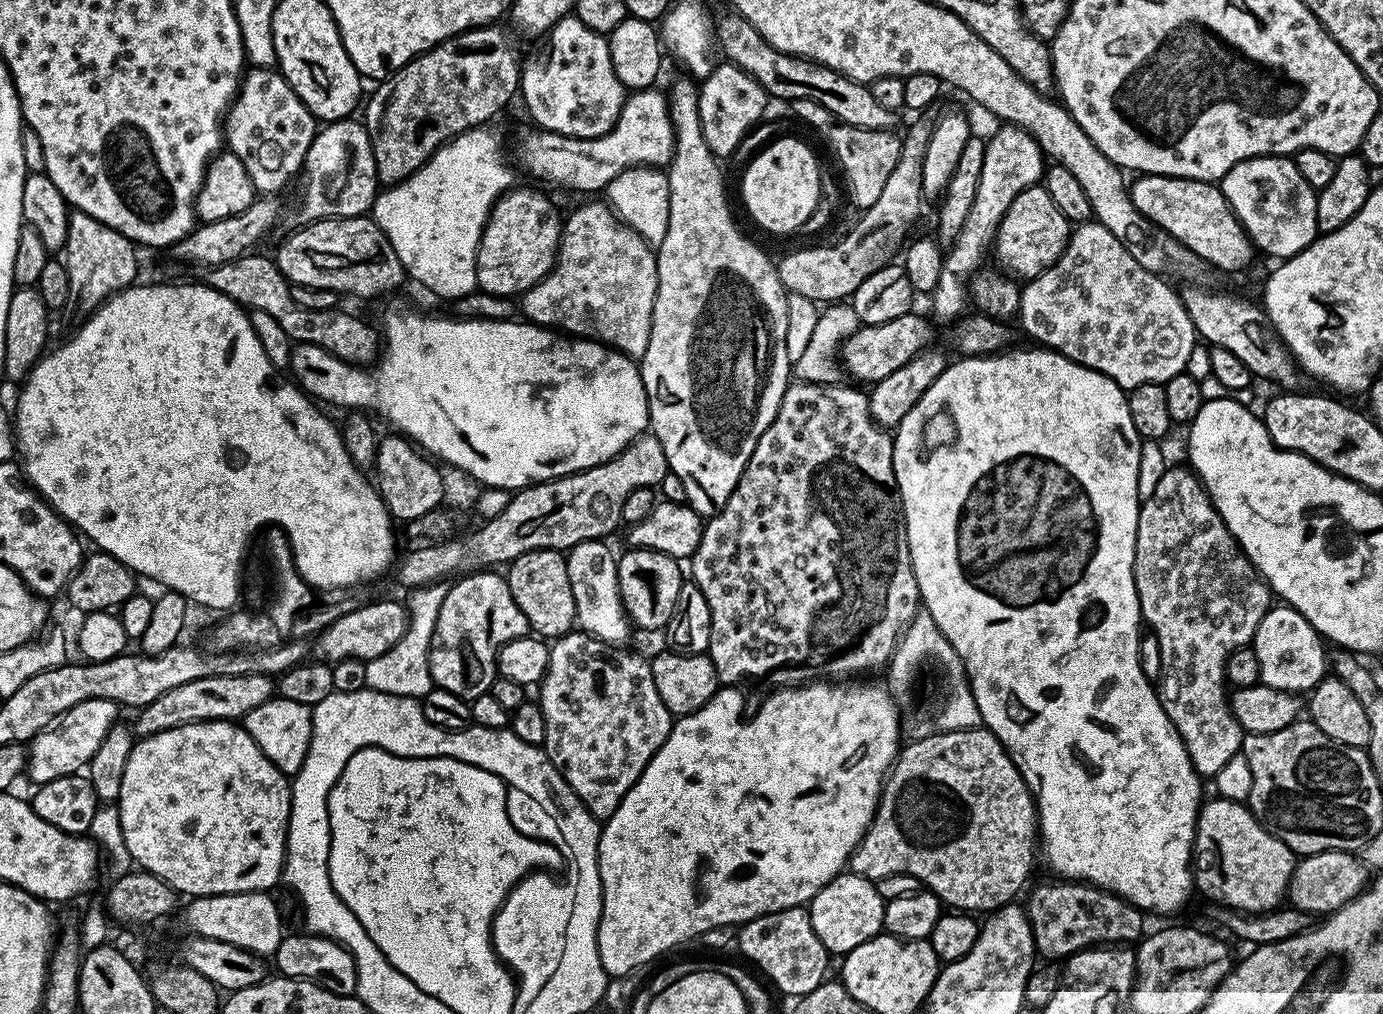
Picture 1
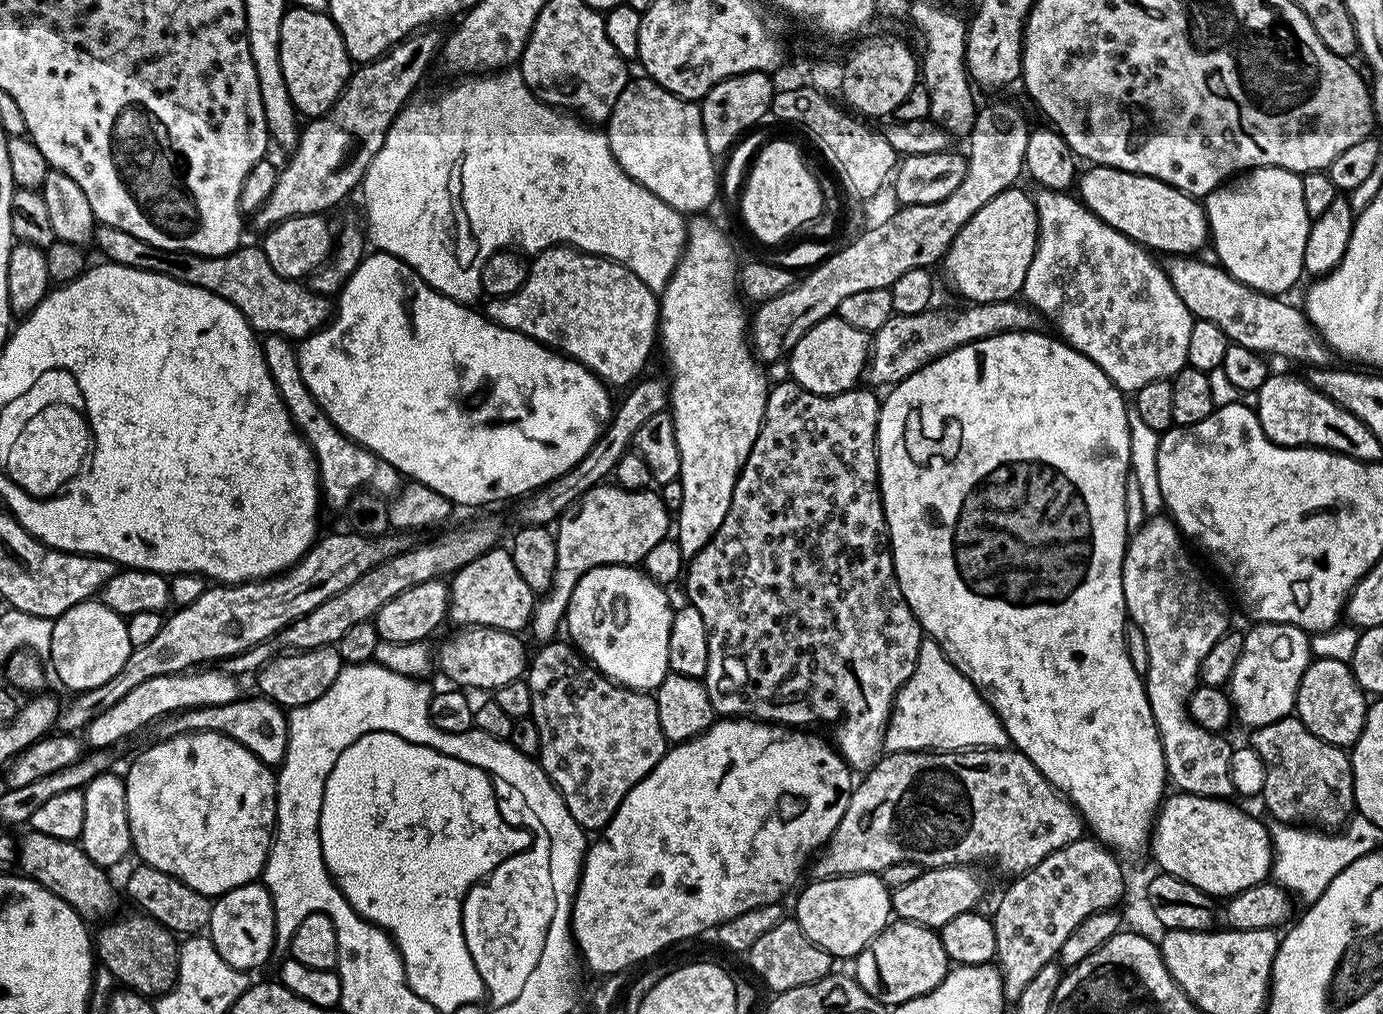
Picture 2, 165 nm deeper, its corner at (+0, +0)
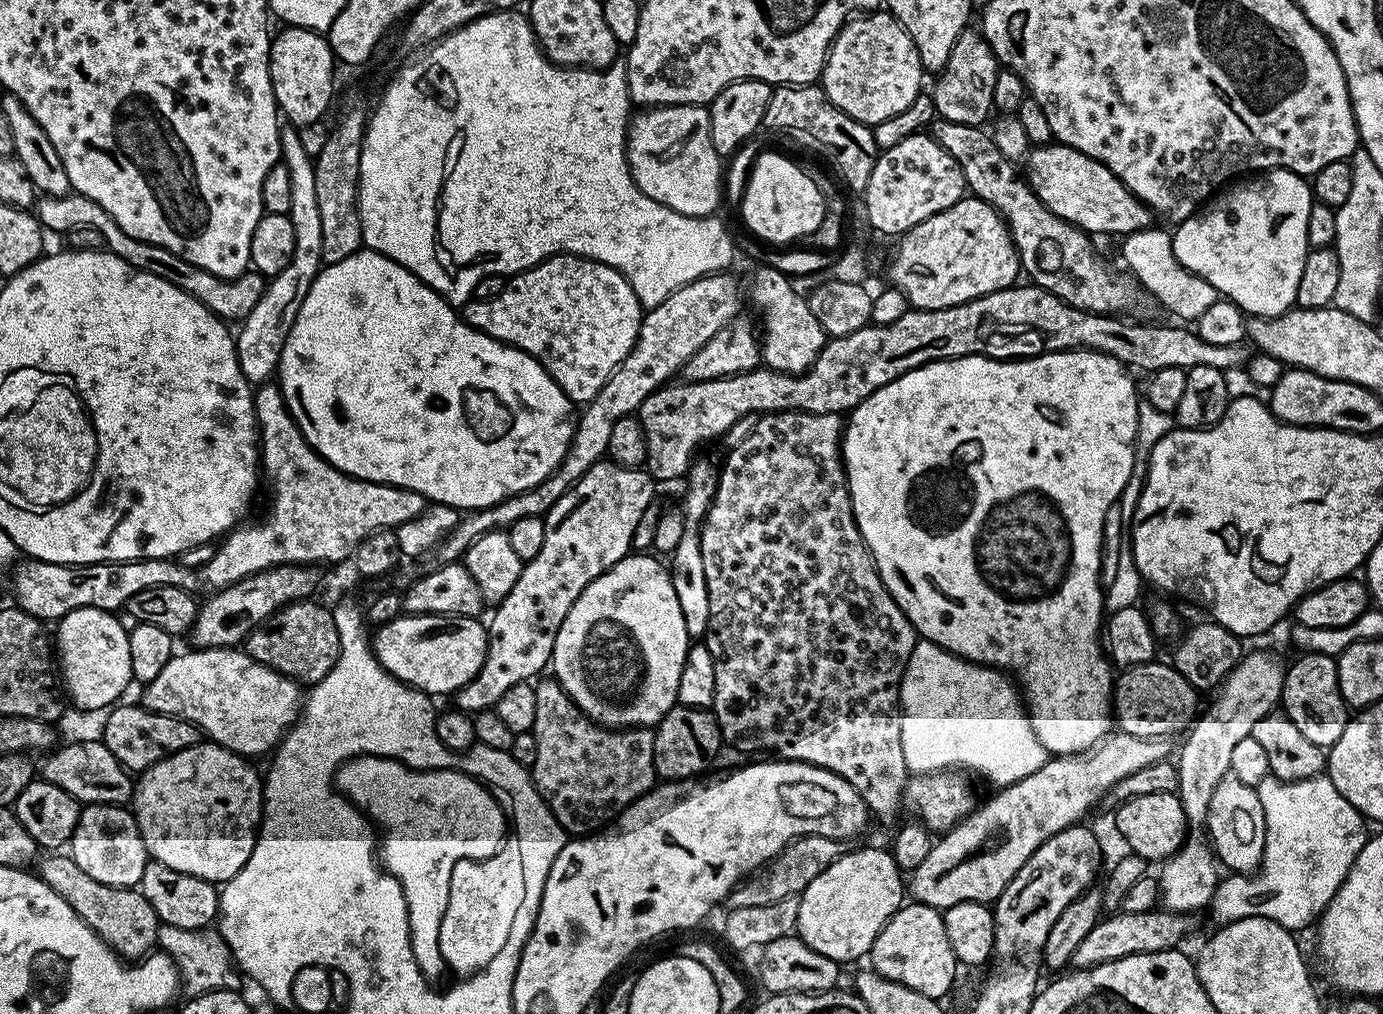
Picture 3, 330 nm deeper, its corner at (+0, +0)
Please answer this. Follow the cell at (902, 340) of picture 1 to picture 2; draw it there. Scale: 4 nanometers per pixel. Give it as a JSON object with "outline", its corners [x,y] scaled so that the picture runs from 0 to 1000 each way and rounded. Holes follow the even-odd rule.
{"outline":[[[598,312],[591,321],[583,325],[568,352],[572,374],[592,391],[615,387],[623,378],[628,361],[628,328],[615,321],[607,312]]]}

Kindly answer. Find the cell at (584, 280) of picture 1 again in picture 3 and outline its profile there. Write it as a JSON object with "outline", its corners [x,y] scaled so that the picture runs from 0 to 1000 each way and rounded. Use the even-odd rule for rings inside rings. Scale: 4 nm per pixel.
{"outline":[[[406,250],[393,256],[380,268],[374,268],[356,296],[339,295],[335,301],[334,315],[349,329],[362,335],[364,339],[372,341],[390,355],[401,377],[406,381],[414,399],[422,400],[430,393],[435,381],[438,381],[441,369],[444,369],[445,362],[460,340],[466,309],[466,305],[456,278],[447,266],[432,256],[424,256],[423,252]]]}

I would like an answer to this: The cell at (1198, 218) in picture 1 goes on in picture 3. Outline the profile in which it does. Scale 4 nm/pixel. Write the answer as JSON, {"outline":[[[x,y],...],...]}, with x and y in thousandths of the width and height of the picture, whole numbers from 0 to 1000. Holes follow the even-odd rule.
{"outline":[[[758,140],[747,145],[742,155],[743,162],[742,177],[746,182],[746,190],[765,215],[778,222],[779,225],[782,225],[787,231],[799,229],[801,233],[813,235],[819,229],[834,224],[834,210],[832,205],[829,205],[797,160],[777,148],[773,142]]]}

